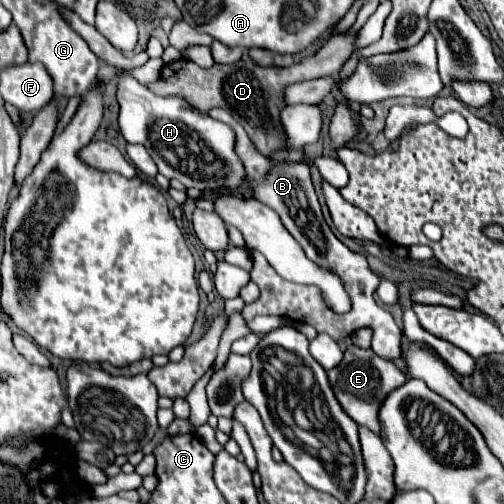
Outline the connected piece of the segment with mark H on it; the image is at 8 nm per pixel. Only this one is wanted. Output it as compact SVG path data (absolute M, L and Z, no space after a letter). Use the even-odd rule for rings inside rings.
M131 74L117 76L117 82L117 100L121 104L119 132L129 144L143 144L163 176L197 190L241 190L247 186L243 162L235 152L235 132L231 126L203 112L195 112L195 108L187 108L187 102L179 100L179 96L163 98L153 94Z

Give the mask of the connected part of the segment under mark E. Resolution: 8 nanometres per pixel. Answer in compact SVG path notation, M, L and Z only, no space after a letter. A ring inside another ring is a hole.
M349 346L345 350L345 356L341 360L339 366L335 366L333 370L327 372L333 392L337 396L337 400L343 404L343 410L359 424L359 426L367 426L369 430L373 430L375 434L379 434L379 404L385 400L385 396L403 386L407 376L389 360L383 360L381 356L377 356L371 348L363 350L359 346Z

